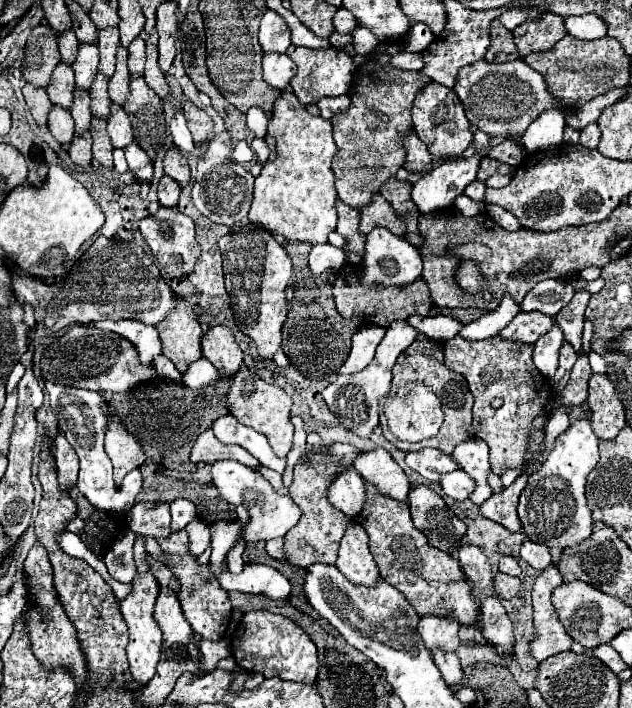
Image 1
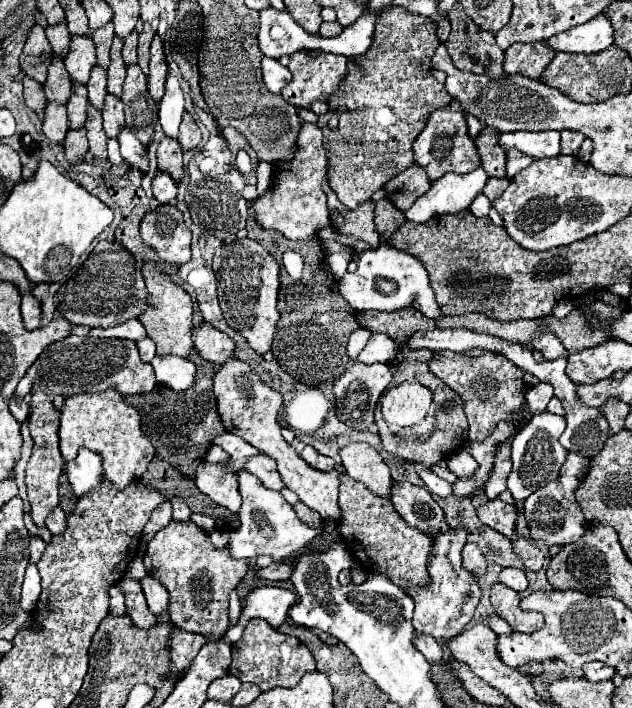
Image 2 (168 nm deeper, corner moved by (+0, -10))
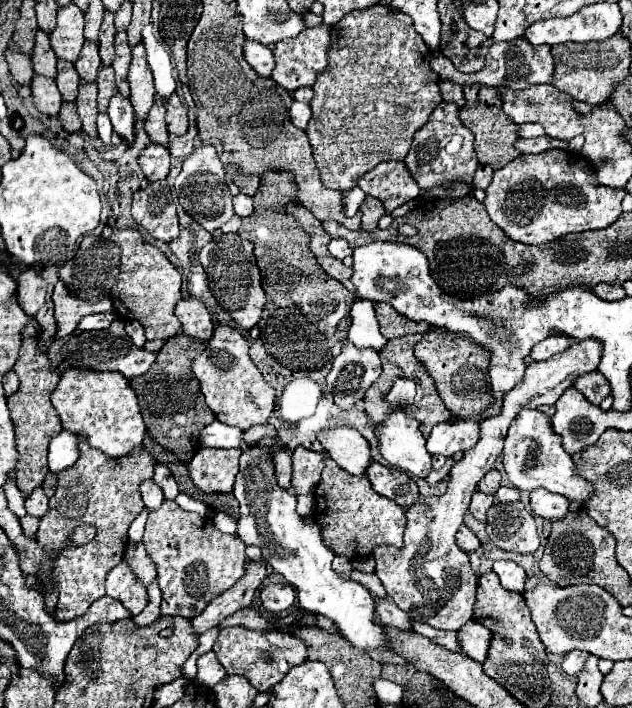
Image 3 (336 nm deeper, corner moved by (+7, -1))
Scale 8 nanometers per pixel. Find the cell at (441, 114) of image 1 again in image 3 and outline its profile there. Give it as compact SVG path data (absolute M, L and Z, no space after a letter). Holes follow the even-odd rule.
M441 102L433 110L429 122L419 132L415 132L411 150L403 162L409 170L409 174L419 184L419 188L423 188L423 190L431 190L435 186L451 186L455 182L463 182L469 188L473 186L473 176L477 170L477 158L475 158L475 150L473 150L473 134L471 134L471 130L467 130L461 124L457 104Z

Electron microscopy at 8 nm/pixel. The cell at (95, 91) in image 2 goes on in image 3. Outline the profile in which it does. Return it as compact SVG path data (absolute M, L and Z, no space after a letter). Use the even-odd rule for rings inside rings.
M85 42L79 60L75 62L75 68L79 72L81 78L85 78L87 82L95 82L97 78L97 70L101 66L101 58L99 58L99 48L95 42Z

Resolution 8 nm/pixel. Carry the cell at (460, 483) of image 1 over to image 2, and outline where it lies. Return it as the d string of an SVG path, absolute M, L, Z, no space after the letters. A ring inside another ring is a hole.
M428 469L418 471L418 475L420 475L420 479L426 483L426 487L428 487L428 491L430 491L432 495L438 495L438 497L450 497L450 495L452 495L452 485L446 483L444 479L440 479L438 475L430 473Z

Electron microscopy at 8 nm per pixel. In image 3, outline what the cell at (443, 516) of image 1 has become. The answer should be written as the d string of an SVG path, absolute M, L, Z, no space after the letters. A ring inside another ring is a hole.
M371 462L371 466L367 468L367 478L371 482L371 488L377 494L387 496L389 500L397 502L403 508L407 508L419 500L419 490L417 490L415 480L409 478L401 470Z

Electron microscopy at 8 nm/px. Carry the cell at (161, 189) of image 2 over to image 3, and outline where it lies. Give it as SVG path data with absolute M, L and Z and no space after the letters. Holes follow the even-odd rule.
M149 144L141 150L139 164L149 182L163 180L169 174L169 150L163 144Z

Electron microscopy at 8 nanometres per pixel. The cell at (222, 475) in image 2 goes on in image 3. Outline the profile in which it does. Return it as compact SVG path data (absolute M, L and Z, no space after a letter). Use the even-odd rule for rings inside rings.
M201 448L189 466L191 478L203 492L231 492L239 472L241 448Z

